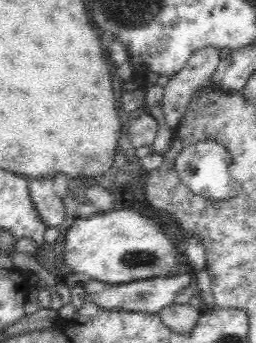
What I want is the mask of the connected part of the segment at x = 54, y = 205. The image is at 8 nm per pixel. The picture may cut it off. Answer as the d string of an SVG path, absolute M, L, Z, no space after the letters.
M52 178L29 180L28 187L32 206L46 227L60 225L65 218L65 207L62 198L54 191Z

